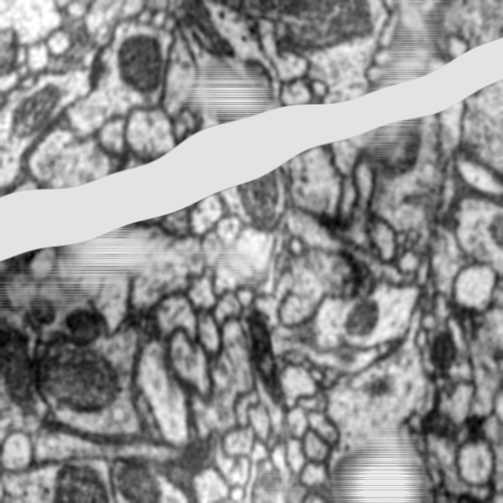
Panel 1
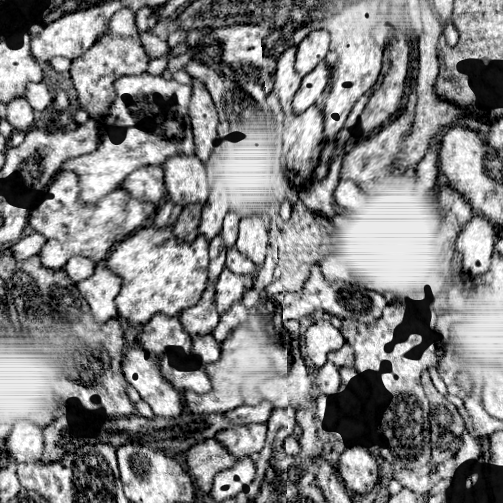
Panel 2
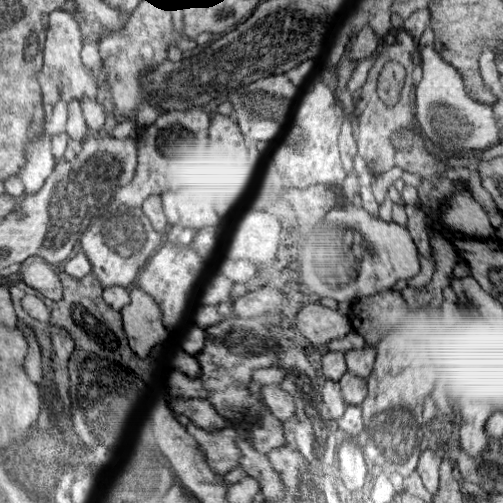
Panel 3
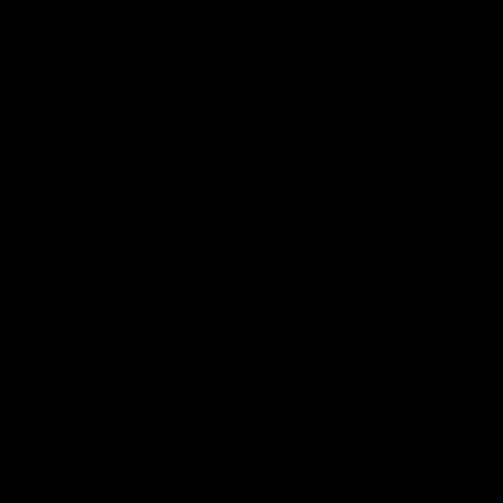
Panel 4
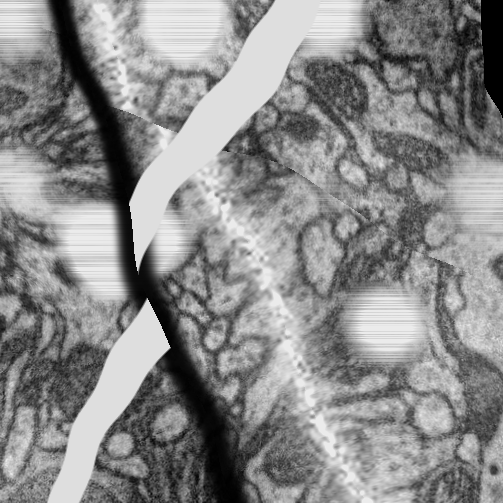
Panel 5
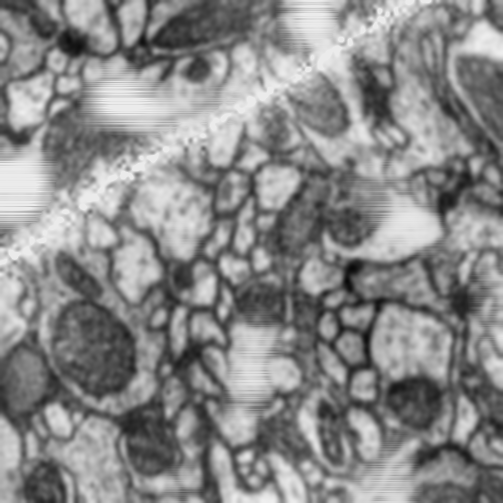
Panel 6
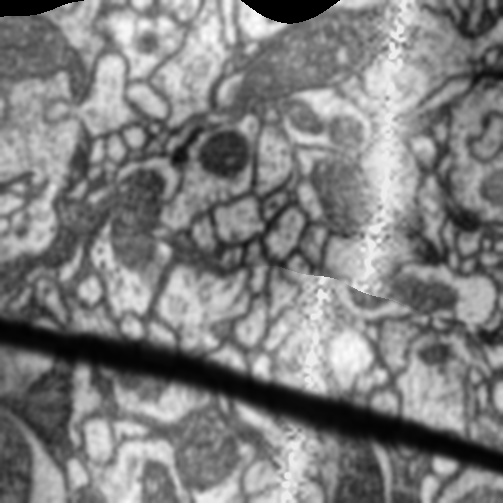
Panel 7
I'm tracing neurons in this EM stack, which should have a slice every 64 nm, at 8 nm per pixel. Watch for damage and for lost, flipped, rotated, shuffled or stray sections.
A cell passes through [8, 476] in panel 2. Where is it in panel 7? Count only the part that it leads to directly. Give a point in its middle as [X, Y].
[76, 475]

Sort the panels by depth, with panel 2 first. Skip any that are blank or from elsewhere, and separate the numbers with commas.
2, 1, 5, 7, 3, 6

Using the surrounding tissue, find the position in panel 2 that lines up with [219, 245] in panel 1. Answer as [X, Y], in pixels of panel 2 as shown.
[224, 246]

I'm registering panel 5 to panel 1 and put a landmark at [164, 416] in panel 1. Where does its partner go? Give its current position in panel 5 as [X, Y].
[269, 397]

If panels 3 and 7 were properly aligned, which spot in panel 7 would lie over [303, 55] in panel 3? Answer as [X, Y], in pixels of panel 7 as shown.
[348, 65]

